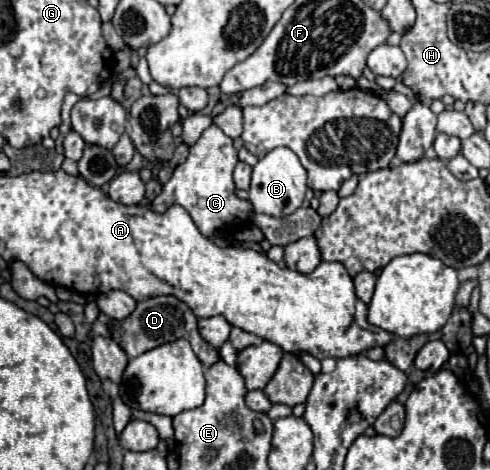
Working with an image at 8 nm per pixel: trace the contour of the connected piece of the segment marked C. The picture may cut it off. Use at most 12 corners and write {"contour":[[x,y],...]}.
{"contour":[[212,124],[150,208],[182,206],[206,238],[248,228],[238,154]]}

